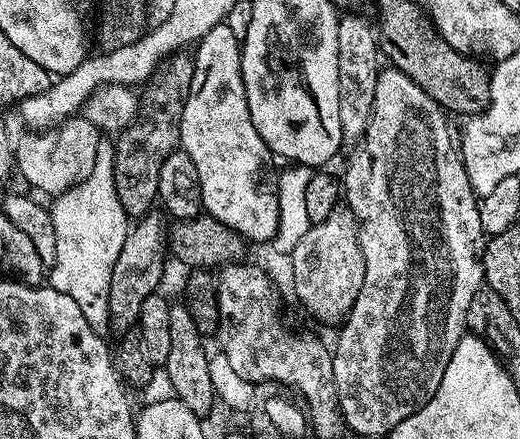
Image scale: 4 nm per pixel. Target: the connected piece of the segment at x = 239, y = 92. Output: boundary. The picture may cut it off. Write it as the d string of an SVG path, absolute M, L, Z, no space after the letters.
M225 22L210 28L202 39L197 40L198 53L194 58L192 85L184 105L180 121L181 150L192 157L196 165L196 177L202 194L202 206L205 214L220 221L235 236L243 235L254 243L269 244L278 231L278 184L276 182L275 160L270 147L256 133L252 117L248 113L248 101L244 93L242 80L242 49L236 33L226 27Z

